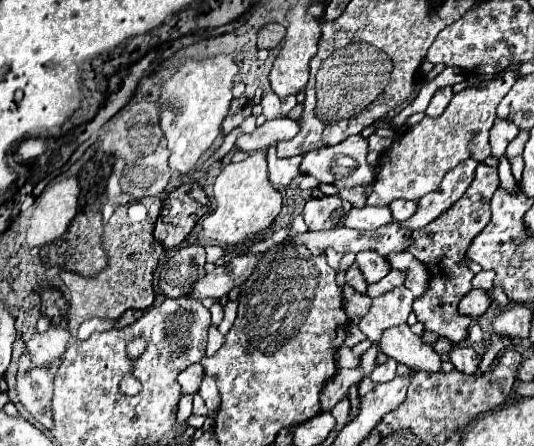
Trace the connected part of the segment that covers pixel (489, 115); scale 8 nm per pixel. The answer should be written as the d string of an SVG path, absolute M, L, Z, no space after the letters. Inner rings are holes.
M505 71L499 79L487 83L485 87L467 87L453 95L441 117L423 117L417 125L407 127L381 155L379 173L373 181L373 193L367 205L389 205L395 199L419 201L423 195L435 191L447 171L473 157L483 163L491 155L489 129L495 121L495 111L501 99L509 93L517 81L515 71Z

